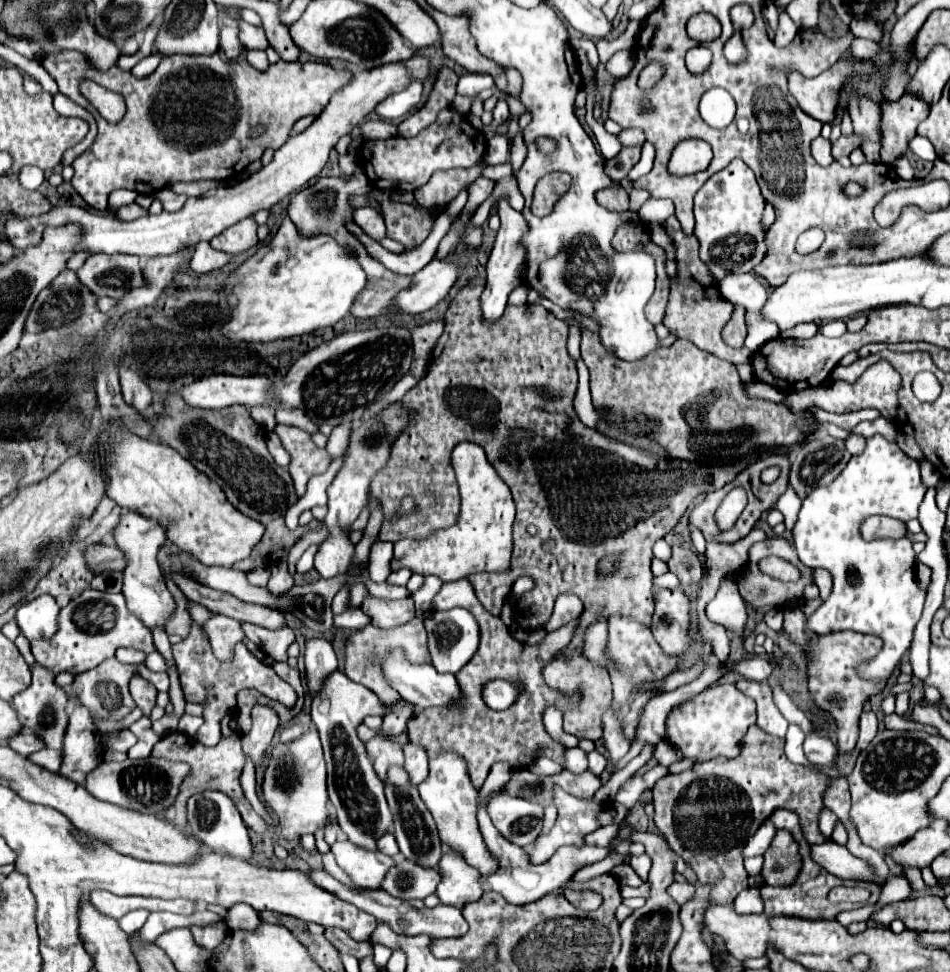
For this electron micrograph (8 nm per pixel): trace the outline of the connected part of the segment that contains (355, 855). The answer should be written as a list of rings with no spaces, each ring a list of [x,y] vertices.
[[[349,840],[331,844],[331,852],[339,868],[343,868],[349,874],[351,882],[355,886],[365,886],[365,888],[379,888],[387,870],[395,864],[391,856],[379,850],[369,852],[367,848],[361,848]]]

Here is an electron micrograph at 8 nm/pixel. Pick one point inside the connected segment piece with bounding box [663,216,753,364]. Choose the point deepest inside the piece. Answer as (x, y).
(697, 312)

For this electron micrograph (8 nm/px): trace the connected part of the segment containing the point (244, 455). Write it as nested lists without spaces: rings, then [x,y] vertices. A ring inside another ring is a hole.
[[[165,396],[165,406],[153,404],[153,410],[155,414],[169,414],[169,418],[159,418],[155,422],[153,434],[167,446],[175,448],[197,470],[205,472],[213,482],[217,482],[235,508],[239,508],[245,516],[265,524],[267,530],[263,540],[253,548],[247,560],[237,562],[233,568],[241,572],[271,568],[273,564],[287,560],[289,550],[303,534],[321,526],[319,520],[313,520],[313,524],[307,526],[297,526],[295,532],[285,526],[285,512],[297,502],[293,480],[285,468],[275,464],[265,446],[265,430],[251,418],[249,410],[243,406],[231,406],[221,412],[207,412],[201,408],[189,408],[179,396]],[[227,412],[233,414],[233,422],[225,420]]]

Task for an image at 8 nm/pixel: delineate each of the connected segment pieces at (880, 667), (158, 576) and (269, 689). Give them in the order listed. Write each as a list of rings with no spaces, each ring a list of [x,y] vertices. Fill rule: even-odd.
[[[875,436],[875,438],[869,438],[867,440],[867,448],[859,454],[859,456],[853,456],[847,464],[847,468],[839,474],[837,480],[833,480],[831,484],[827,486],[821,486],[821,488],[815,488],[805,500],[803,500],[803,506],[801,506],[801,512],[799,512],[799,520],[793,528],[793,542],[797,546],[797,552],[799,552],[799,558],[805,566],[816,569],[816,568],[827,568],[831,572],[833,578],[833,587],[831,591],[831,596],[821,604],[821,608],[811,616],[807,618],[807,632],[809,634],[829,634],[829,632],[837,632],[837,630],[855,630],[855,632],[863,632],[863,634],[875,634],[879,638],[883,638],[883,650],[879,652],[879,656],[873,660],[873,662],[867,662],[859,672],[863,676],[869,676],[873,680],[883,680],[883,678],[889,678],[891,672],[895,670],[895,666],[901,662],[903,654],[907,652],[907,648],[911,646],[911,640],[913,640],[913,630],[915,630],[915,624],[919,622],[921,618],[921,612],[923,612],[923,602],[925,602],[925,592],[917,588],[917,582],[915,582],[915,572],[913,572],[913,564],[915,564],[915,552],[911,548],[911,542],[909,540],[877,540],[877,542],[865,542],[861,536],[859,536],[859,526],[861,522],[867,518],[867,516],[873,515],[886,515],[890,517],[897,518],[903,522],[908,522],[909,520],[916,519],[918,517],[918,508],[927,492],[927,486],[921,482],[921,474],[919,474],[919,464],[917,460],[909,458],[897,444],[893,442],[887,442],[883,436]]]
[[[137,512],[121,514],[119,524],[113,530],[113,538],[117,548],[125,554],[125,568],[123,568],[123,596],[127,600],[127,608],[151,630],[165,628],[169,616],[175,610],[175,600],[165,586],[165,578],[157,564],[157,550],[167,540],[165,528],[161,528],[155,520],[145,518]]]
[[[193,624],[191,634],[181,642],[181,644],[173,644],[173,656],[177,662],[177,672],[179,672],[179,680],[181,680],[181,688],[183,688],[183,696],[185,702],[201,702],[205,704],[205,722],[197,734],[195,740],[205,744],[205,746],[215,746],[221,740],[221,728],[219,722],[225,714],[229,714],[231,708],[235,708],[235,696],[239,690],[245,688],[253,688],[257,692],[261,692],[263,696],[267,696],[269,700],[281,702],[285,708],[293,708],[297,702],[297,694],[295,690],[281,680],[273,668],[269,668],[267,664],[263,664],[261,660],[257,660],[247,646],[241,642],[235,646],[235,658],[233,662],[219,662],[213,652],[209,642],[205,640],[201,628],[197,624]]]

